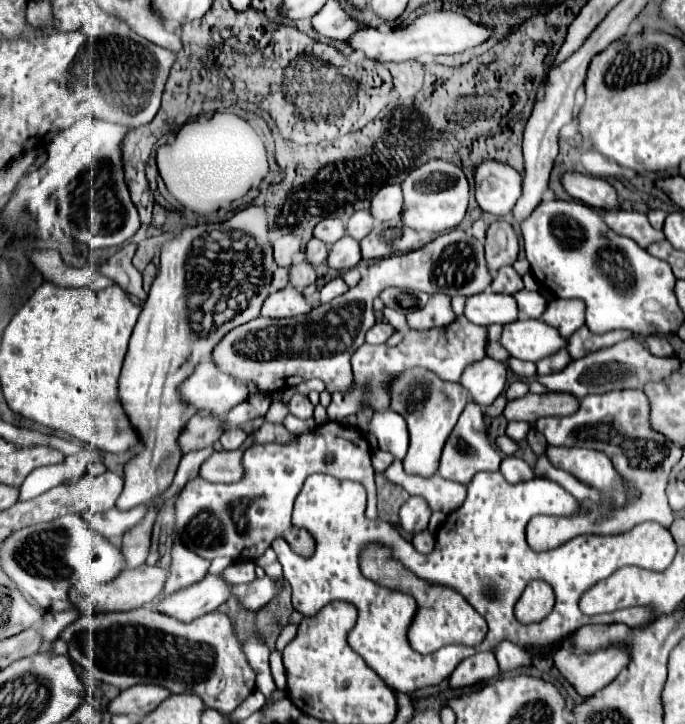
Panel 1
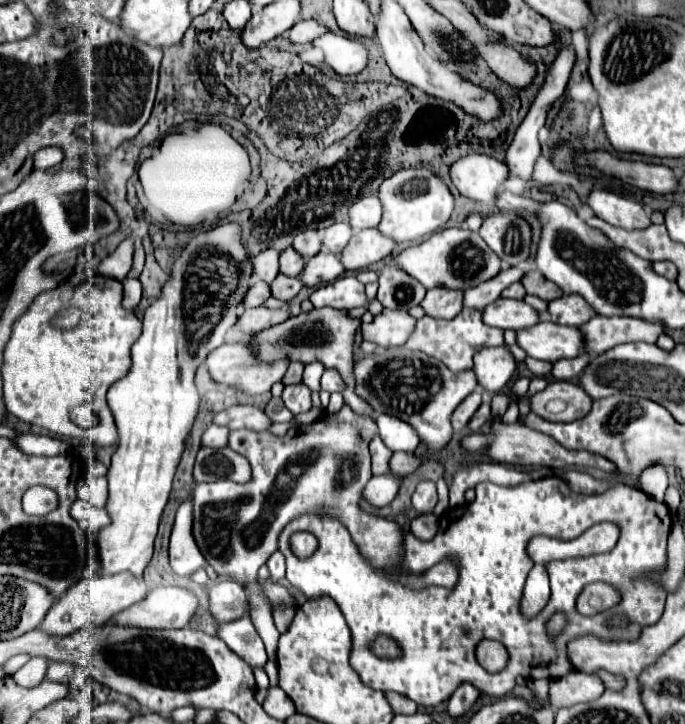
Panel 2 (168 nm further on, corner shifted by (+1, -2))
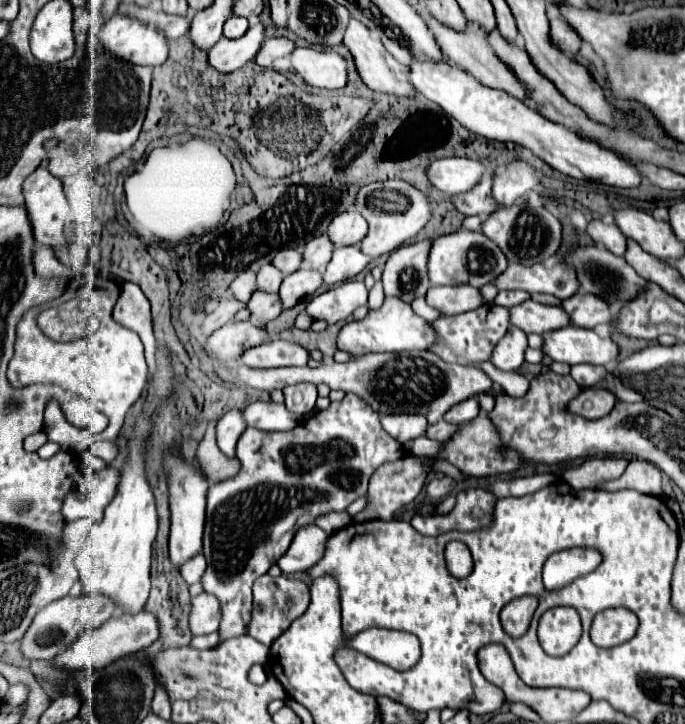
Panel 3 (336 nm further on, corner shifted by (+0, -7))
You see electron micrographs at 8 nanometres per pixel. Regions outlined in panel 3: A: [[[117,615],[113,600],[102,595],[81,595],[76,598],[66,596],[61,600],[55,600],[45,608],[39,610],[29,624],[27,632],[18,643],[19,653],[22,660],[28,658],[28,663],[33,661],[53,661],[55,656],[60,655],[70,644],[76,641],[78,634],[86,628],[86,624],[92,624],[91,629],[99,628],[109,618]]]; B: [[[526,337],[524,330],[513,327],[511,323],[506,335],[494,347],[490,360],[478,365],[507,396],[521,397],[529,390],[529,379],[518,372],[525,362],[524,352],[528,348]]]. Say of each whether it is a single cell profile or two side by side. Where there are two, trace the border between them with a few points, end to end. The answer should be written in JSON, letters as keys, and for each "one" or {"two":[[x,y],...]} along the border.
{"A":"one","B":{"two":[[489,360],[501,370],[517,371]]}}

